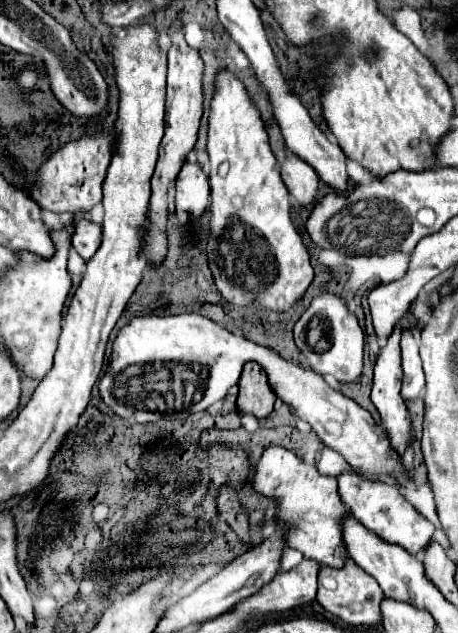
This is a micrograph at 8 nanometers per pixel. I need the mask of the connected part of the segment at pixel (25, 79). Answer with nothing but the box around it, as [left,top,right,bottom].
[17,69,37,91]

